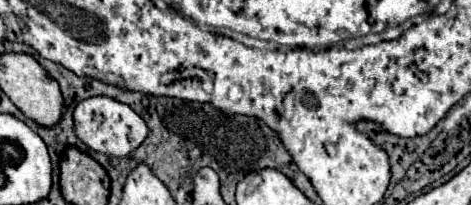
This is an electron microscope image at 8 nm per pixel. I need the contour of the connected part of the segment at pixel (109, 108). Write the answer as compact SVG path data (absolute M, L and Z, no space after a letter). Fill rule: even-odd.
M90 97L86 101L80 101L76 109L78 109L76 111L78 115L74 115L74 133L92 151L104 153L109 157L124 157L134 151L134 137L136 137L136 147L138 147L148 135L148 127L144 119L138 113L134 113L130 107L126 107L124 103L118 103L110 97Z

